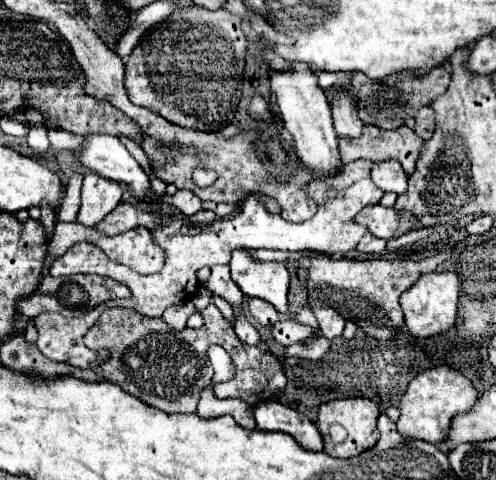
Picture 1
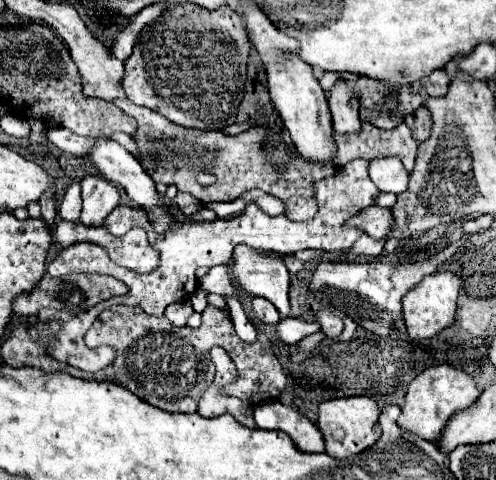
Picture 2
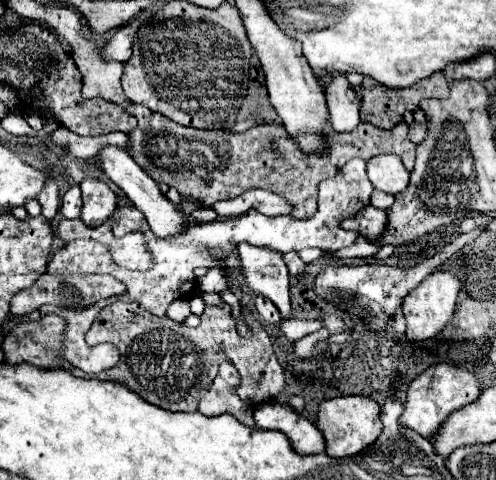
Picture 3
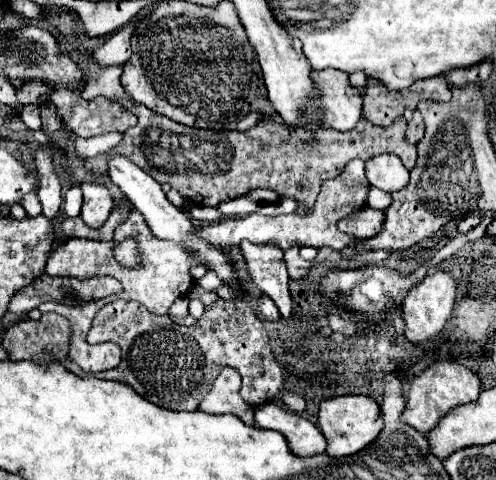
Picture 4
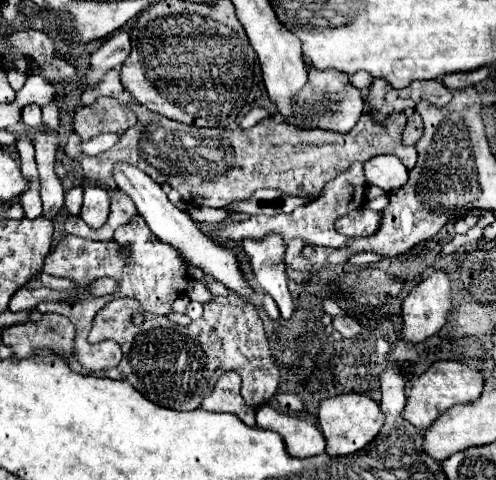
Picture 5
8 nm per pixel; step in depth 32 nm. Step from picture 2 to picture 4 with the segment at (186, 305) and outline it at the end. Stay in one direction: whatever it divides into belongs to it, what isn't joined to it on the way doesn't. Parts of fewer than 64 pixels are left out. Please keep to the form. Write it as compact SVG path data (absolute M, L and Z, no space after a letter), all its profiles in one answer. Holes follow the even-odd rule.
M184 296L184 298L176 300L176 302L172 304L172 308L170 308L168 314L174 316L174 318L184 318L184 316L188 316L188 298Z

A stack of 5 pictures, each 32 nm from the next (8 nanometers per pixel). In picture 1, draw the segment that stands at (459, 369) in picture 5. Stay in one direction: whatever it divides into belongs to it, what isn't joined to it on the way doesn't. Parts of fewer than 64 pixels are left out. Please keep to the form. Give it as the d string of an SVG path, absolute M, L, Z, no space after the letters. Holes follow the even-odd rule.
M448 366L430 368L426 372L418 374L408 384L408 390L404 392L404 396L400 400L400 406L398 406L398 410L400 410L398 432L404 434L404 436L410 436L410 438L430 442L434 446L442 446L448 438L452 418L458 416L458 414L468 412L468 408L474 406L476 398L478 398L476 388L460 372L456 372Z

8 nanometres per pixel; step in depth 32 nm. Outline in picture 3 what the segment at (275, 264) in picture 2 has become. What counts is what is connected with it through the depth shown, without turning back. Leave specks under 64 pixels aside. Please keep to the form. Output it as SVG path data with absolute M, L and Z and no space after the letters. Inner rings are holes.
M238 244L236 252L240 258L244 284L258 296L272 300L272 304L280 310L280 316L288 318L288 268L282 260L282 254L266 248L252 248L250 244Z

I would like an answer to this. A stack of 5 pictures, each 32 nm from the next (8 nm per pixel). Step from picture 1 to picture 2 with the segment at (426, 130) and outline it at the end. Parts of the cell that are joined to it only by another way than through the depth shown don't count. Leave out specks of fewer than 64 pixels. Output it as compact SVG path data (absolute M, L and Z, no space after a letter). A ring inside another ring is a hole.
M418 108L416 110L416 122L412 126L412 134L416 136L416 140L424 142L430 138L430 132L432 132L432 112L428 108Z

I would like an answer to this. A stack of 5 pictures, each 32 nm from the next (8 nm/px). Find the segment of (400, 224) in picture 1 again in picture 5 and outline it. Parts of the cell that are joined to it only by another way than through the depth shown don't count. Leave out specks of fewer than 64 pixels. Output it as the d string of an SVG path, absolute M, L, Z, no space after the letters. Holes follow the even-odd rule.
M362 206L358 210L352 210L348 216L342 216L336 222L336 230L350 238L366 238L380 228L380 222L382 222L380 212Z

